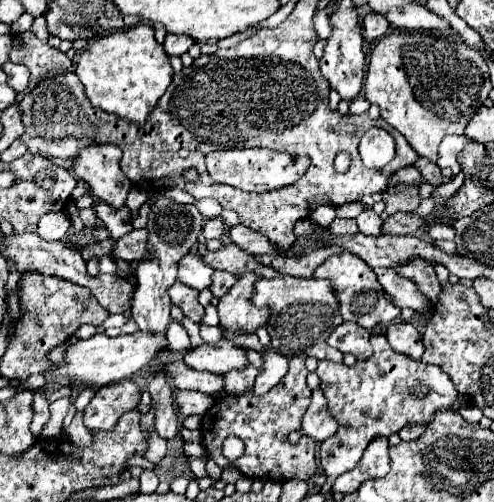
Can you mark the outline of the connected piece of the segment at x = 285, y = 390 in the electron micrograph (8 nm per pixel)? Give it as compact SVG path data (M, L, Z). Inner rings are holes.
M292 357L290 369L282 381L272 387L266 395L254 397L252 393L244 393L242 397L220 397L210 413L202 419L202 445L206 447L208 457L212 457L220 467L230 465L230 461L222 455L222 443L226 437L236 435L244 443L244 455L238 457L232 465L246 477L252 479L272 479L272 481L288 481L288 479L312 479L318 473L316 465L316 441L302 435L296 445L288 443L288 433L294 429L302 429L302 417L310 405L310 387L306 385L308 369L304 365L304 357Z

